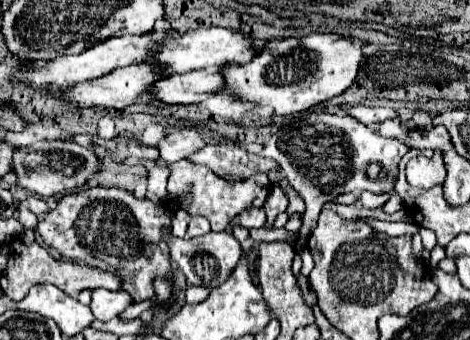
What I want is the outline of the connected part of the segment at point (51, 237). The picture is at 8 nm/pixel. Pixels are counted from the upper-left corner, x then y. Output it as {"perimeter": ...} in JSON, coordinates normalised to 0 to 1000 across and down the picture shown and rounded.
{"perimeter":[[[189,553],[134,576],[121,612],[83,647],[79,682],[96,718],[117,729],[134,759],[253,806],[262,853],[283,876],[283,894],[291,894],[330,871],[330,818],[351,818],[368,841],[364,765],[338,729],[347,682],[360,671],[364,641],[351,612],[326,600],[317,582],[296,588],[253,553]]]}

